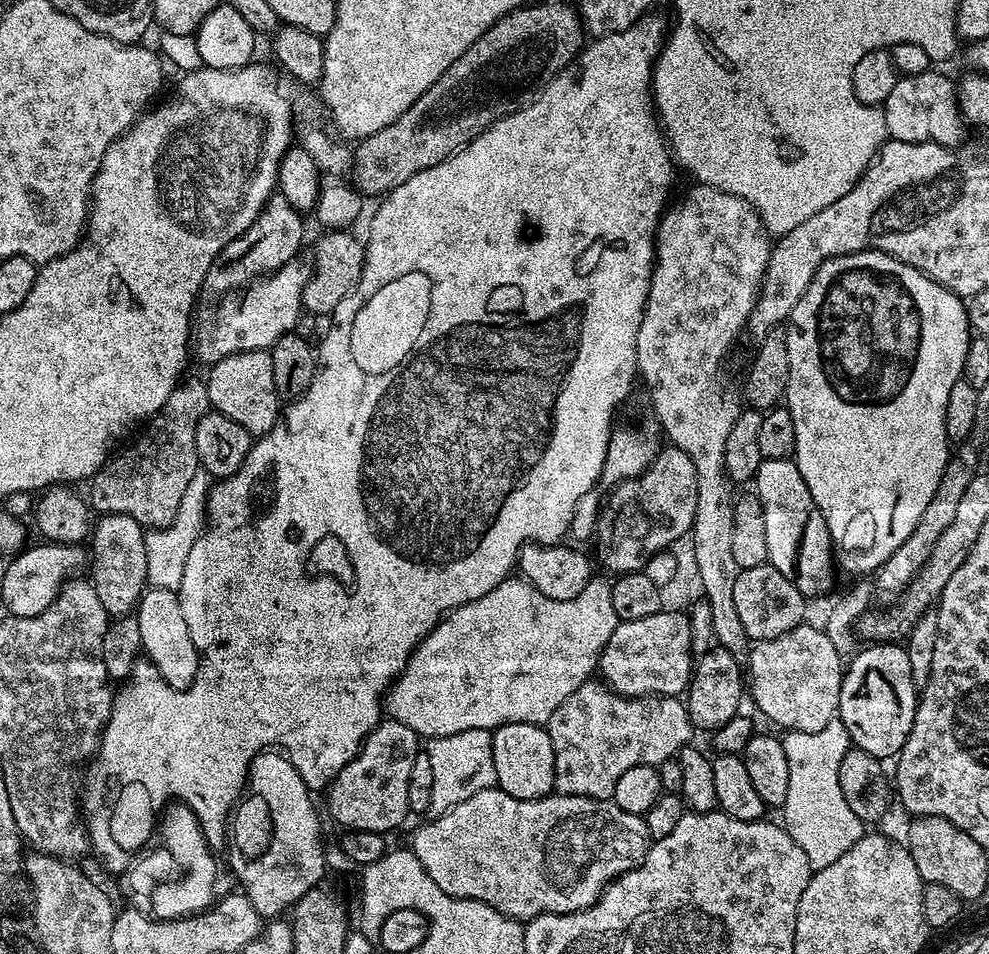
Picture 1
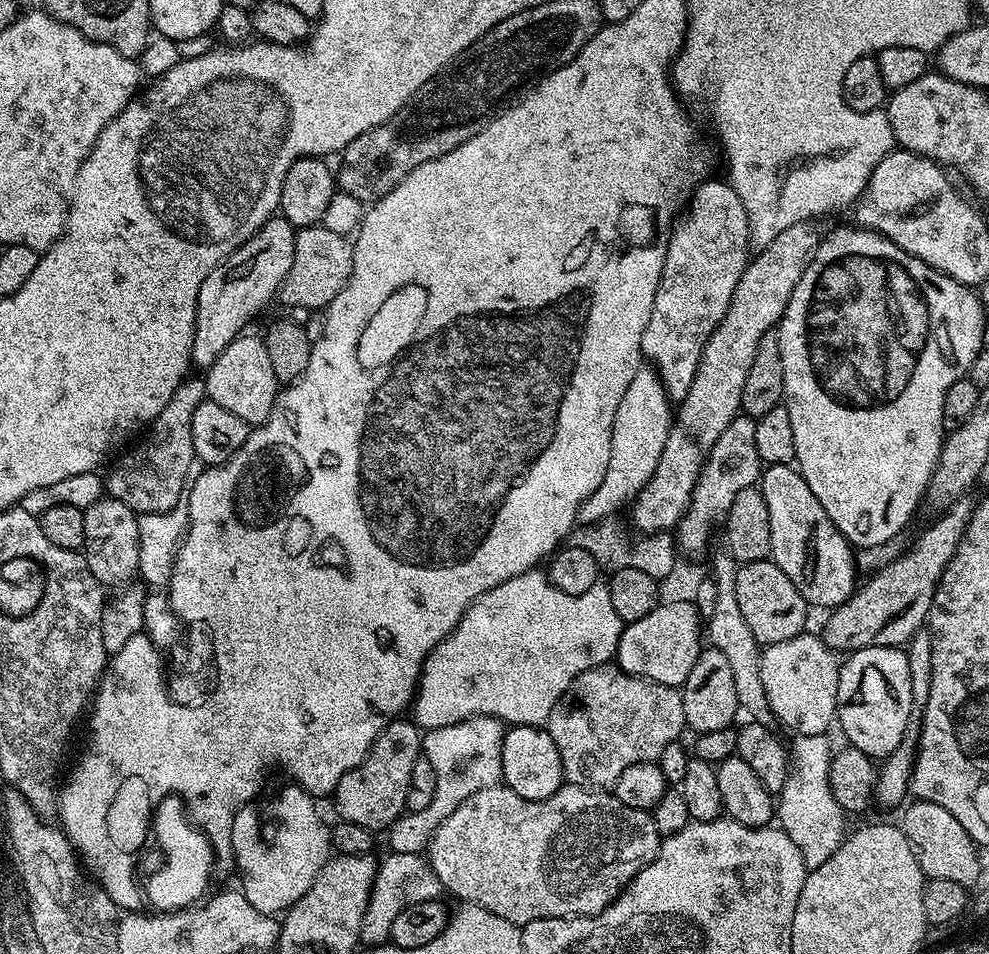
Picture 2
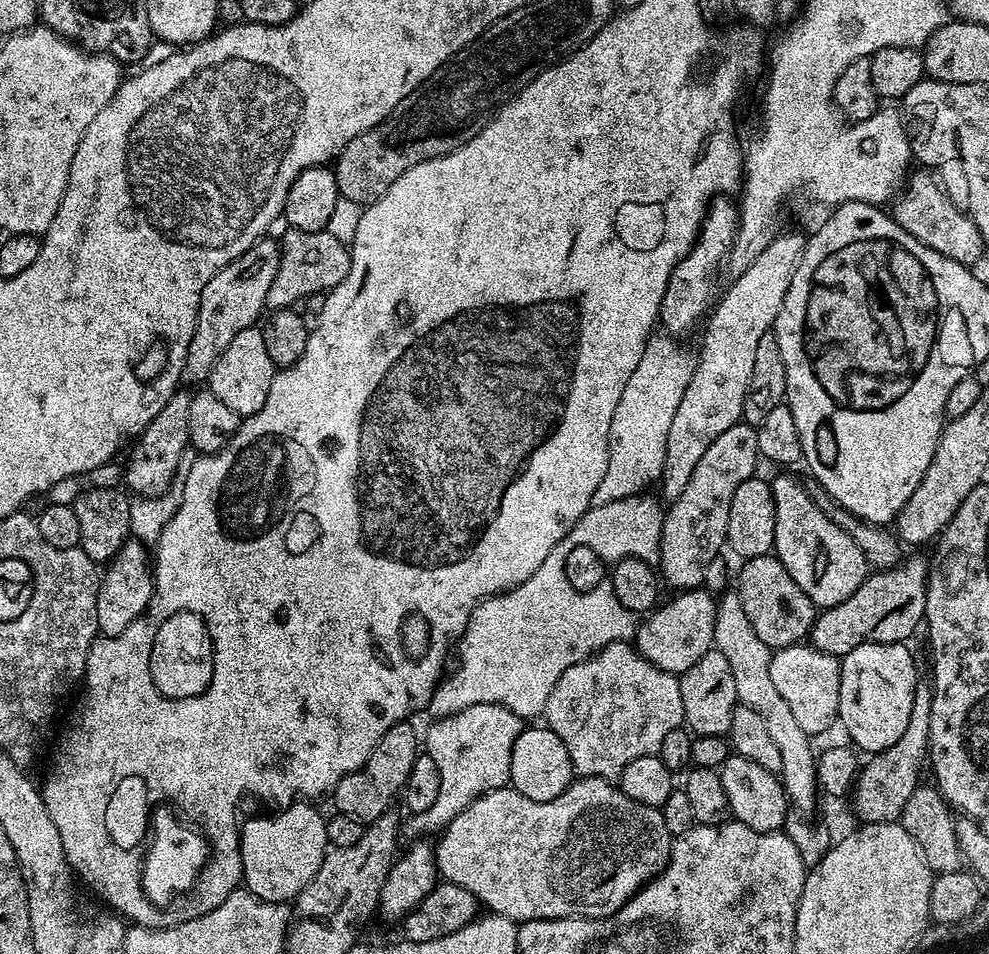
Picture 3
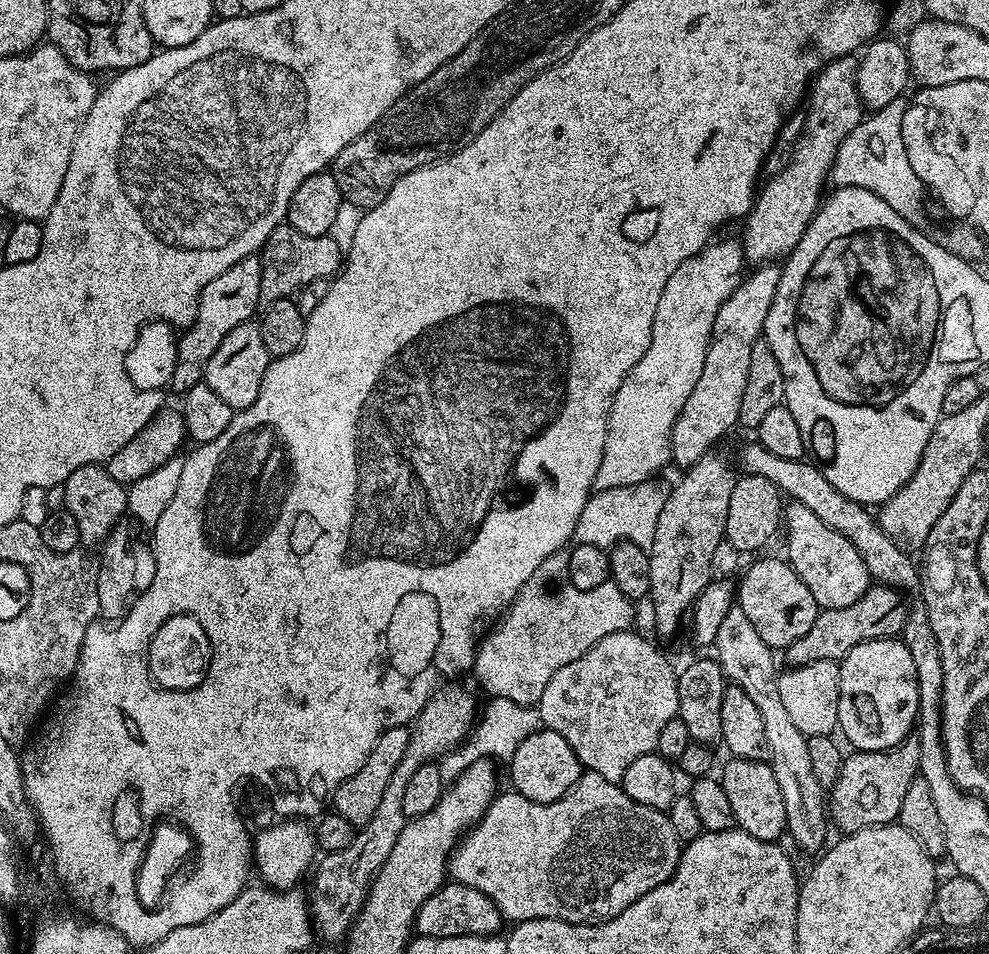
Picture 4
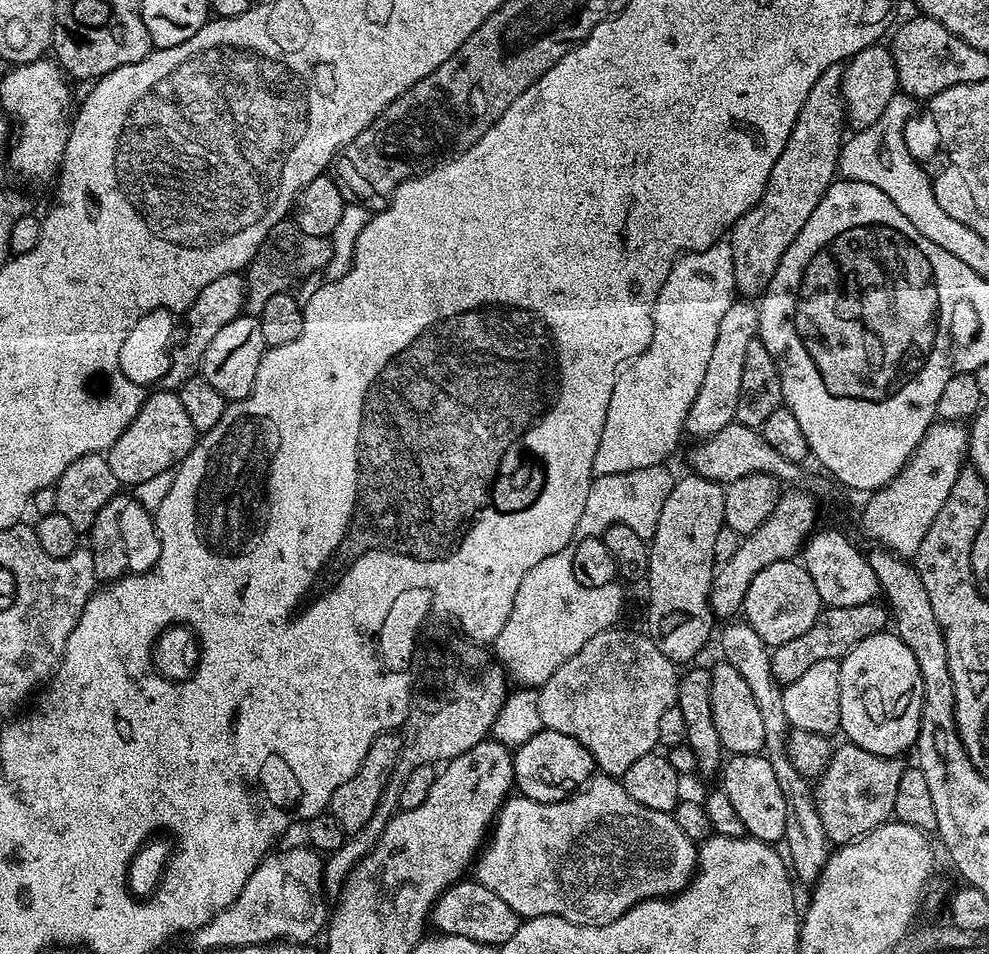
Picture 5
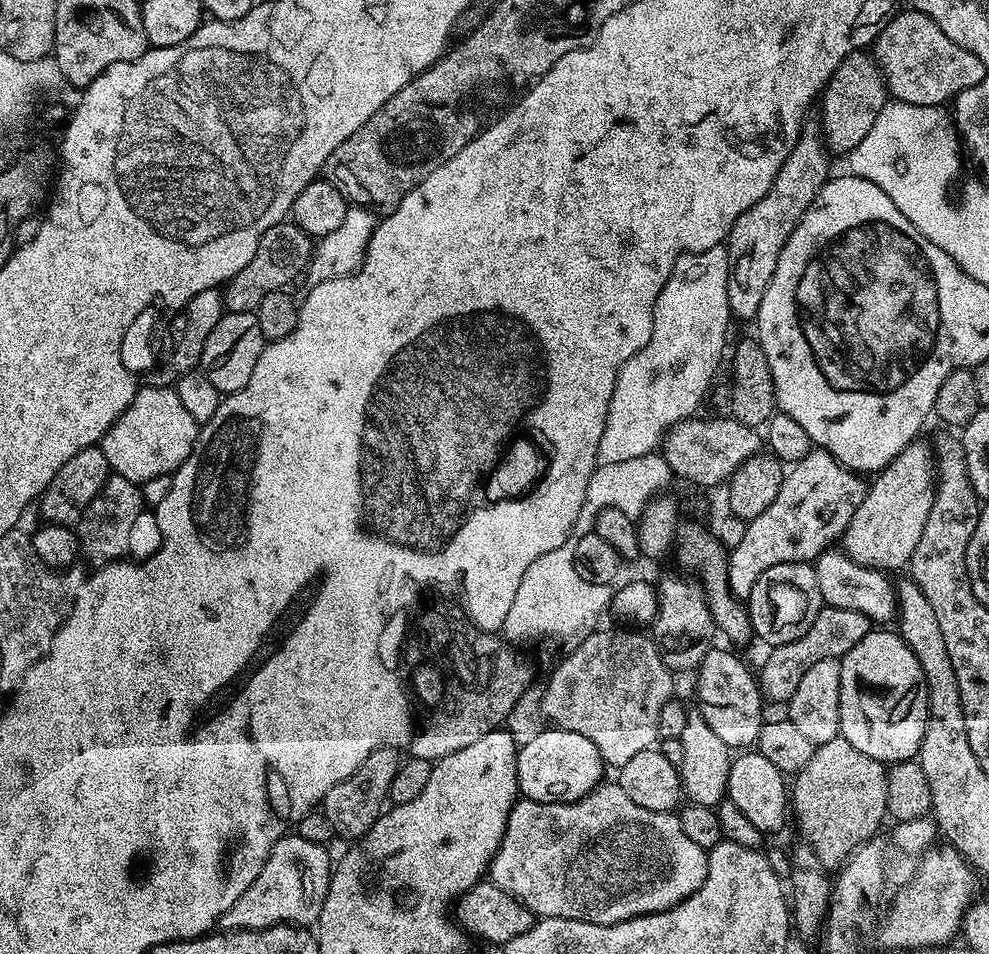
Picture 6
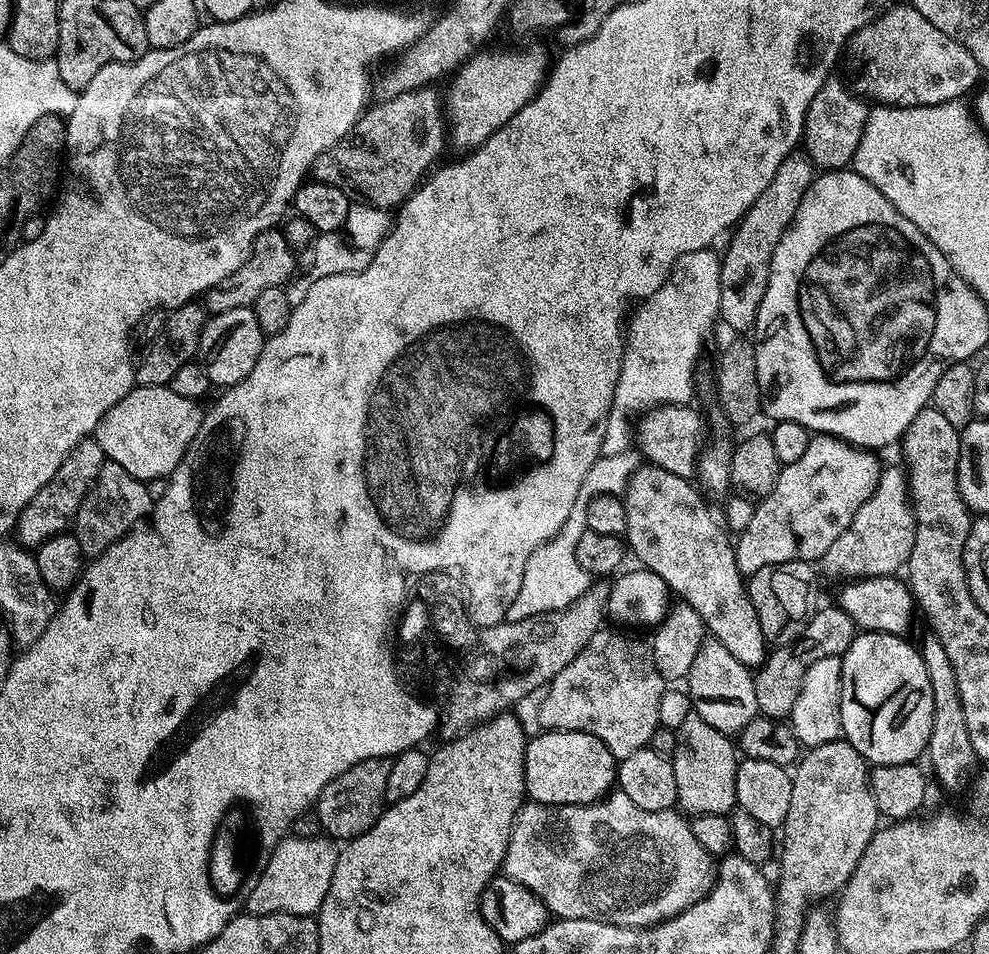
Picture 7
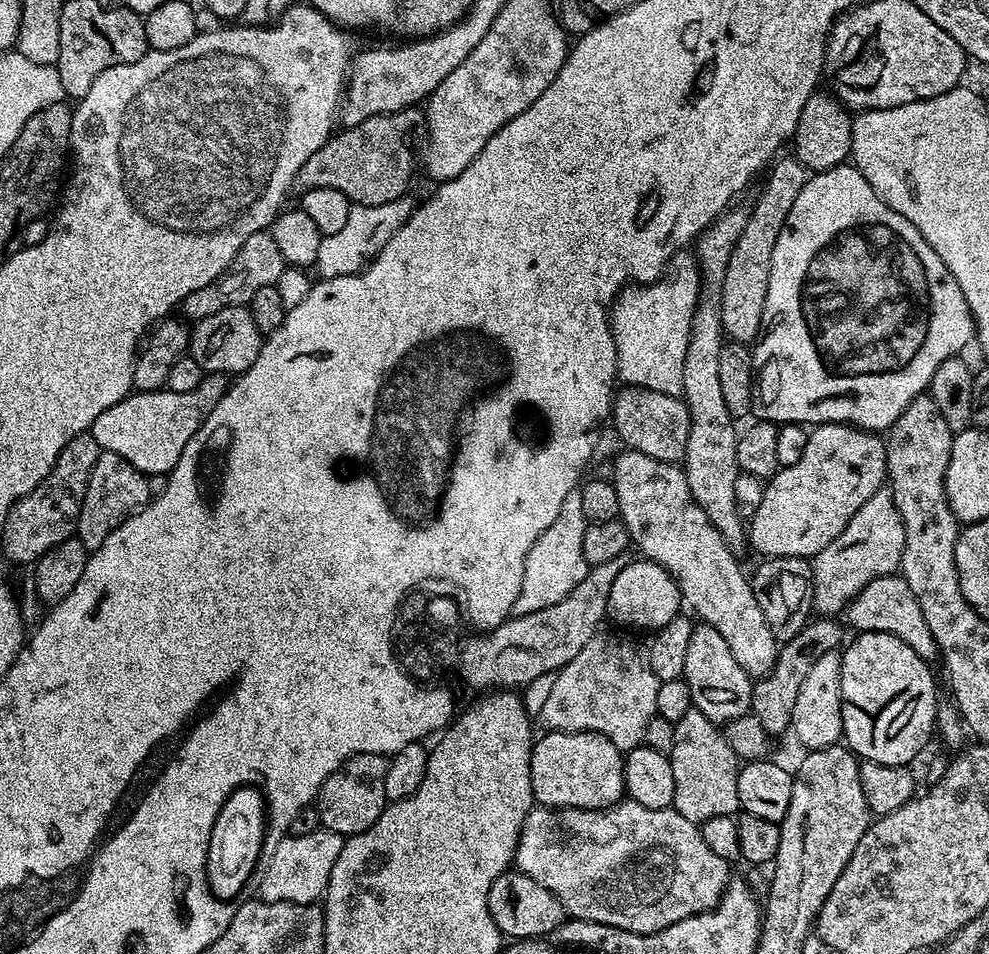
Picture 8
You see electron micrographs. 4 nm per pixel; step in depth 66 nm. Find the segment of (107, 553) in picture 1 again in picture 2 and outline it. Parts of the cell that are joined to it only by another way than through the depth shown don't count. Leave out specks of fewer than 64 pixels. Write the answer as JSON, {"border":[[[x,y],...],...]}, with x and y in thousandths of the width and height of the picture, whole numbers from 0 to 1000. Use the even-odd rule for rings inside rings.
{"border":[[[104,522],[84,534],[84,539],[87,547],[87,564],[83,582],[87,593],[91,593],[91,602],[95,602],[95,606],[99,606],[99,610],[109,618],[117,618],[128,613],[142,599],[138,546],[140,538],[123,526]]]}

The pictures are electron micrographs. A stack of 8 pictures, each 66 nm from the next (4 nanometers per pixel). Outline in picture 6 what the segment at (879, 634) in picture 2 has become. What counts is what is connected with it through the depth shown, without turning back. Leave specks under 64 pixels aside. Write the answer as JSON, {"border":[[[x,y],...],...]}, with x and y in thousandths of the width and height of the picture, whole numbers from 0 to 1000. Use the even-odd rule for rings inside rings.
{"border":[[[836,635],[830,637],[827,648],[823,648],[819,660],[815,660],[811,669],[803,669],[803,673],[784,676],[778,682],[781,684],[774,690],[768,704],[766,700],[766,716],[771,733],[795,736],[801,731],[803,723],[807,723],[811,706],[815,706],[815,702],[823,698],[823,694],[849,692],[859,680],[868,677],[868,673],[872,673],[872,669],[876,669],[876,665],[883,661],[883,658],[883,651],[879,650],[876,644],[868,644],[868,639],[851,639]]]}

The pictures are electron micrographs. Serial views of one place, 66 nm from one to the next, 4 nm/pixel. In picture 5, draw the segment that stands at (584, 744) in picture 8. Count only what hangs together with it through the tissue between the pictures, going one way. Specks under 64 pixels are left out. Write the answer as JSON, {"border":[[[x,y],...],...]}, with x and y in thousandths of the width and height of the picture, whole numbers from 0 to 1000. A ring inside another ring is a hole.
{"border":[[[549,765],[540,769],[530,781],[521,785],[518,794],[518,812],[525,833],[540,841],[555,843],[570,839],[601,812],[597,786],[572,769]]]}

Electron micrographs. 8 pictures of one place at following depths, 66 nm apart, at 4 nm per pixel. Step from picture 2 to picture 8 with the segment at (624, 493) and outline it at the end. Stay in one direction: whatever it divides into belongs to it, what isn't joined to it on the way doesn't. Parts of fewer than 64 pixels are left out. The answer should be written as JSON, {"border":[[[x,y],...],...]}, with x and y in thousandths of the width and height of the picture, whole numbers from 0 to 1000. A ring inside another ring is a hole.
{"border":[[[699,263],[685,264],[679,270],[676,291],[661,298],[635,300],[619,317],[617,339],[623,364],[623,389],[632,404],[669,413],[690,412],[690,379],[698,358],[698,342],[708,311],[708,279]]]}

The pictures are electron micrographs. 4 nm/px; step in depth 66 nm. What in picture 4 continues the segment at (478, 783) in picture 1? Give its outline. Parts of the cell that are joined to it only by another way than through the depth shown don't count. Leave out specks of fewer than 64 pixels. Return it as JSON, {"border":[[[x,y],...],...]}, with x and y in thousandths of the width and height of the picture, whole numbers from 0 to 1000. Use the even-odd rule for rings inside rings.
{"border":[[[498,731],[491,742],[486,743],[482,757],[472,775],[464,783],[456,786],[444,797],[445,810],[451,820],[456,820],[470,809],[471,803],[485,796],[496,796],[504,799],[516,799],[536,769],[547,764],[546,747],[539,739],[518,736],[515,733]]]}

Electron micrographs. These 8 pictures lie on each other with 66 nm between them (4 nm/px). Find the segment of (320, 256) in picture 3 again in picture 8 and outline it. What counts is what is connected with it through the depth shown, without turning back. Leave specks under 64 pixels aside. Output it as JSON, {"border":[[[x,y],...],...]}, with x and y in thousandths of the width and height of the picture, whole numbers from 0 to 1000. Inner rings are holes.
{"border":[[[268,241],[261,245],[253,245],[245,262],[241,262],[235,278],[224,288],[216,291],[212,300],[204,300],[204,304],[196,304],[188,311],[184,317],[184,327],[187,327],[185,330],[191,336],[197,338],[212,329],[220,329],[220,325],[248,322],[255,316],[257,308],[265,304],[265,300],[278,298],[288,280],[285,262],[281,262],[281,254],[277,254],[274,242]]]}

